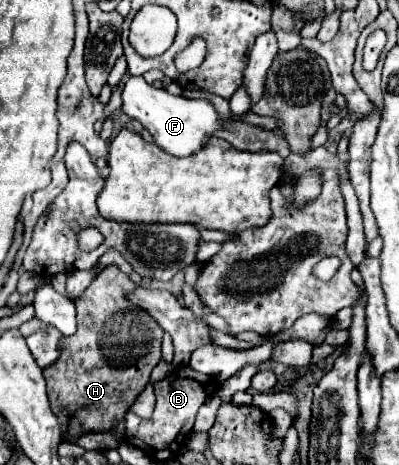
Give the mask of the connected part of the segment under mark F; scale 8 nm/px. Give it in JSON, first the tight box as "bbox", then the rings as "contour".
{"bbox":[123,77,237,157],"contour":[[[129,77],[129,81],[123,87],[123,113],[129,119],[139,121],[151,135],[153,141],[163,147],[165,151],[169,151],[171,155],[177,157],[185,157],[191,155],[195,151],[199,151],[203,147],[203,143],[213,135],[213,131],[229,121],[229,119],[237,119],[237,117],[219,117],[217,111],[213,109],[213,105],[205,99],[187,99],[187,97],[177,97],[171,95],[167,89],[157,89],[153,85],[149,85],[143,77]]]}

